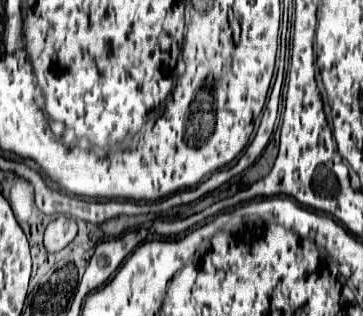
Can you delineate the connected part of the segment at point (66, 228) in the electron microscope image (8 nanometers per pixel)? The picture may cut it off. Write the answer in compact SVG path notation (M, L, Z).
M59 216L53 222L49 222L43 236L43 246L47 252L59 252L75 238L75 234L77 234L75 220L67 216Z

